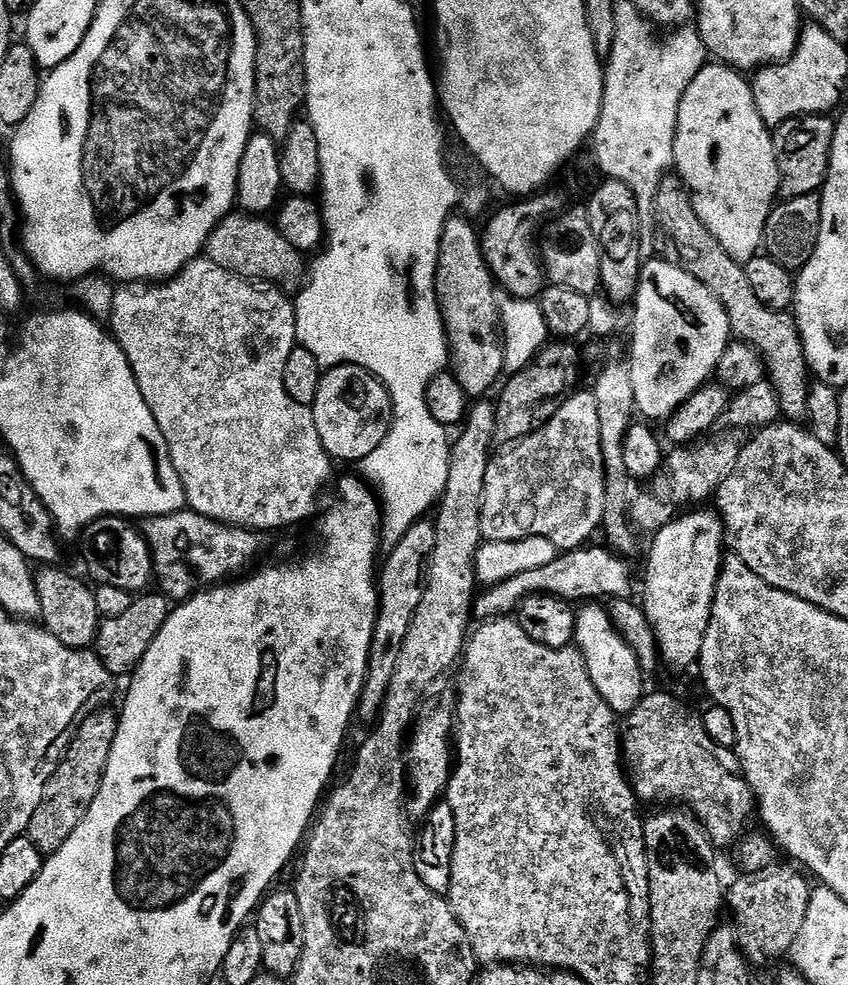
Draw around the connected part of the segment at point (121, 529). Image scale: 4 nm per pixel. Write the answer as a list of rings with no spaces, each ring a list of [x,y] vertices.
[[[104,516],[81,531],[78,537],[84,564],[99,586],[114,586],[133,594],[144,594],[153,587],[156,567],[152,548],[143,531],[131,519],[123,516]]]

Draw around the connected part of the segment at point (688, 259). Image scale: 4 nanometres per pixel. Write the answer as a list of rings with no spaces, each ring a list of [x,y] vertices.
[[[669,174],[660,184],[654,202],[655,223],[660,223],[664,231],[664,240],[668,243],[671,259],[684,268],[698,282],[702,282],[722,302],[732,327],[732,336],[739,343],[755,348],[764,362],[766,379],[774,386],[780,403],[780,415],[785,421],[800,422],[809,415],[808,391],[810,387],[810,369],[808,359],[804,356],[804,343],[800,341],[800,327],[791,311],[776,311],[768,308],[758,300],[754,289],[750,286],[745,265],[739,260],[730,258],[706,230],[702,218],[698,218],[698,210],[694,210],[692,197],[679,175]]]

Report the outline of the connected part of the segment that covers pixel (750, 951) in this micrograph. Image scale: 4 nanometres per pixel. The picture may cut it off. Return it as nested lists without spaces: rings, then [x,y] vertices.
[[[774,862],[769,868],[740,874],[727,889],[726,904],[729,909],[732,907],[732,916],[736,919],[734,921],[736,937],[749,965],[768,964],[771,960],[782,959],[783,956],[785,959],[791,953],[794,938],[798,938],[798,933],[802,931],[802,922],[806,922],[806,909],[810,906],[812,897],[812,888],[810,883],[808,884],[809,877],[799,867],[788,864]]]

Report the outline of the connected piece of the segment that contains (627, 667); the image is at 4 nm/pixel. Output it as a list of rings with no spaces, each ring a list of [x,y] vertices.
[[[584,606],[577,611],[574,644],[580,649],[586,662],[586,670],[590,674],[590,682],[594,682],[594,690],[602,694],[606,706],[610,706],[610,710],[615,712],[617,717],[627,716],[646,694],[646,687],[644,688],[646,674],[638,666],[634,650],[630,650],[622,634],[618,634],[607,607]]]

